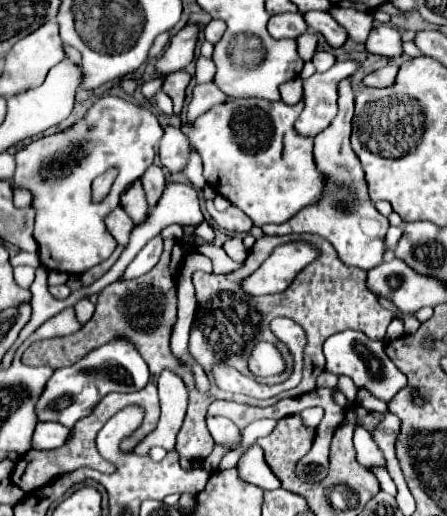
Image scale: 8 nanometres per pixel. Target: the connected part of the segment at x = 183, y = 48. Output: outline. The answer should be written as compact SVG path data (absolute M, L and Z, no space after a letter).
M187 23L173 39L169 49L157 59L157 71L161 75L169 75L177 69L185 69L195 57L195 45L199 37L199 25Z

